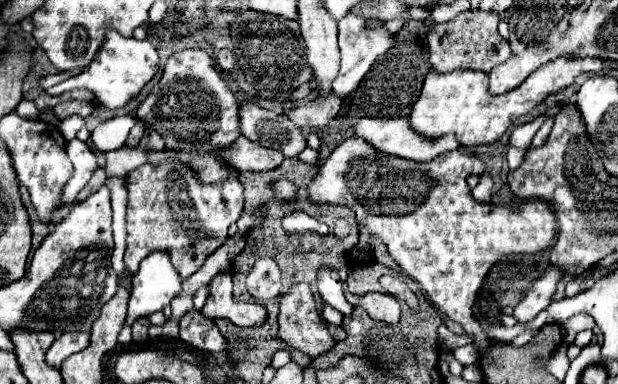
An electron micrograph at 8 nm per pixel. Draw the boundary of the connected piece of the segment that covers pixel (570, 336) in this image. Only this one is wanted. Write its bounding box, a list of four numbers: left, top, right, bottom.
[561,315,595,345]

